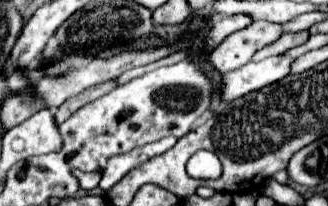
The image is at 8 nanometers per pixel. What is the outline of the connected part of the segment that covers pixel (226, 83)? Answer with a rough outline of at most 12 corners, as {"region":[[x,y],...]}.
{"region":[[290,58],[248,62],[220,78],[222,102],[282,80]]}

